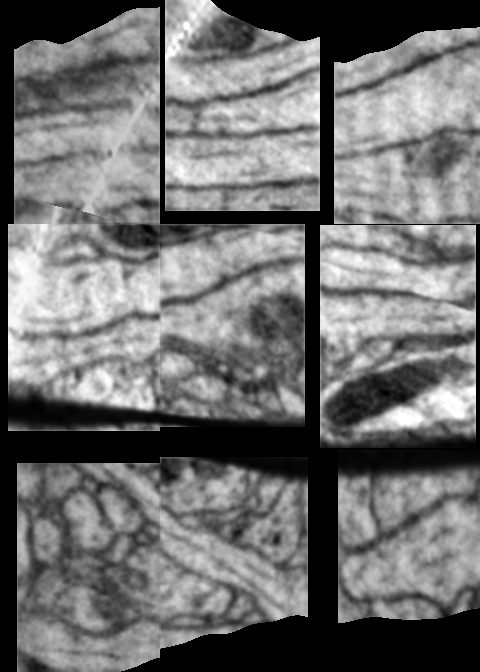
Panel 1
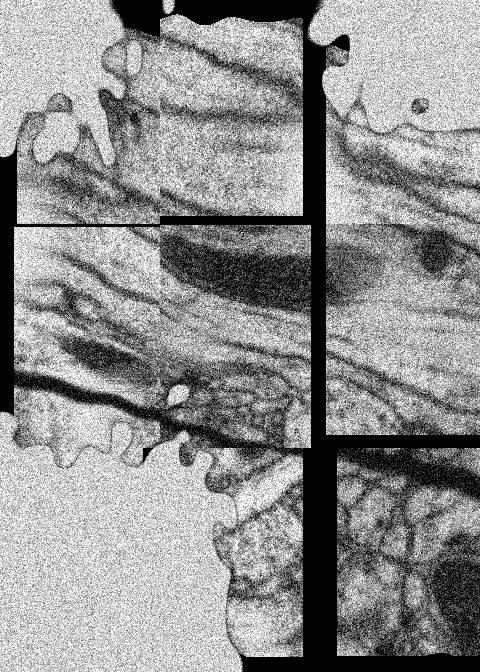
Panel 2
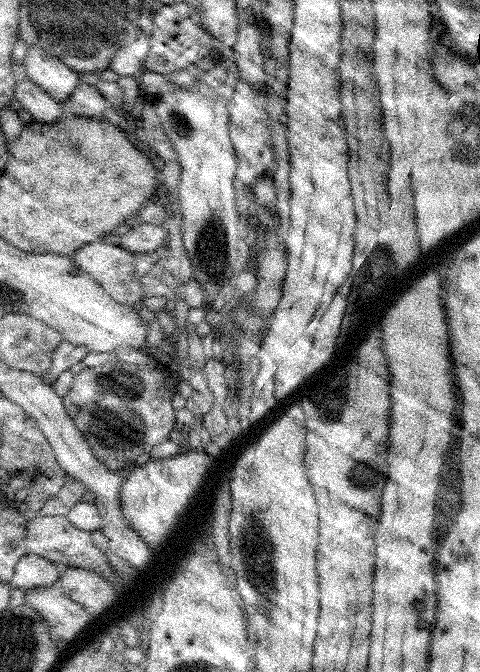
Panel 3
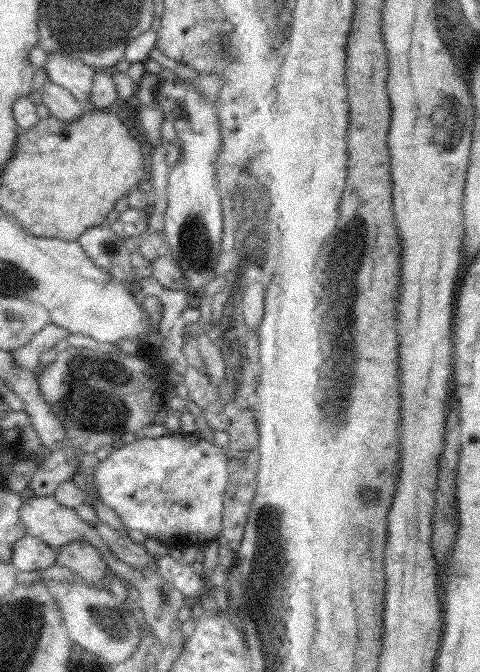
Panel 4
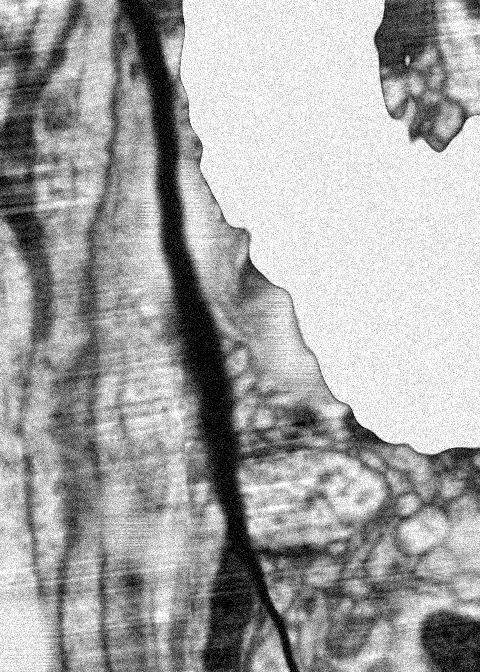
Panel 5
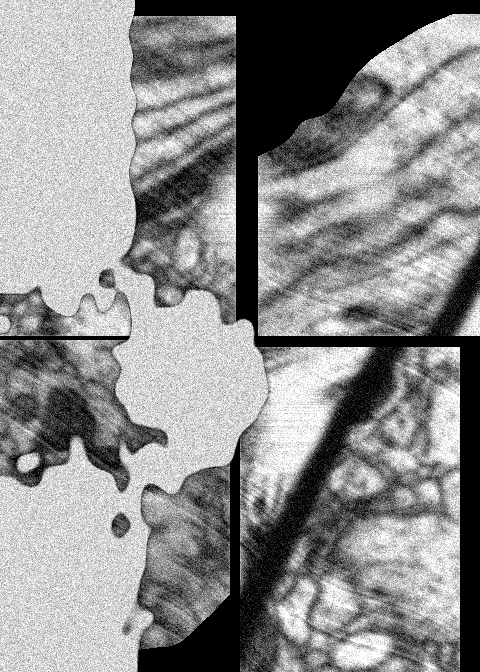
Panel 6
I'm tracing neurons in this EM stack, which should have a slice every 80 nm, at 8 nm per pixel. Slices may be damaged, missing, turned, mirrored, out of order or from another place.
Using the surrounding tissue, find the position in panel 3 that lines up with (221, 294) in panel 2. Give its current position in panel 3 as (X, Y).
(345, 319)

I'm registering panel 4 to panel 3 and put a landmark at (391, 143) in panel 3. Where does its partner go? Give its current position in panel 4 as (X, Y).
(393, 99)

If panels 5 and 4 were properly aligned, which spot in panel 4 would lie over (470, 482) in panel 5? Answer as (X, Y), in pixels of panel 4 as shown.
(6, 473)

